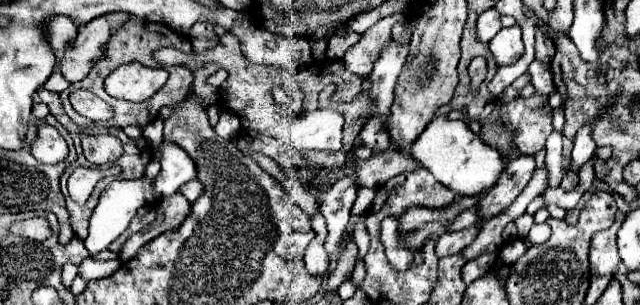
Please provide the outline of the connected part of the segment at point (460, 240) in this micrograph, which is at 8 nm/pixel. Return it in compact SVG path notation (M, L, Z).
M470 226L466 230L460 232L446 232L436 240L436 256L444 258L444 256L454 256L458 254L464 246L468 246L472 242L472 238L476 238L478 234L478 226Z

